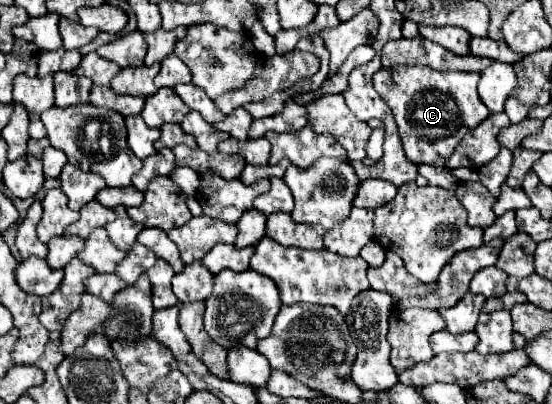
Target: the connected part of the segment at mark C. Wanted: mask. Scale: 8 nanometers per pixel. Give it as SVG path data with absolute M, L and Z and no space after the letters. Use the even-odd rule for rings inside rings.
M397 65L395 69L381 69L373 75L375 91L393 111L401 145L409 161L445 167L465 133L487 119L489 109L479 101L477 81L477 73L443 73L423 69L421 65Z

